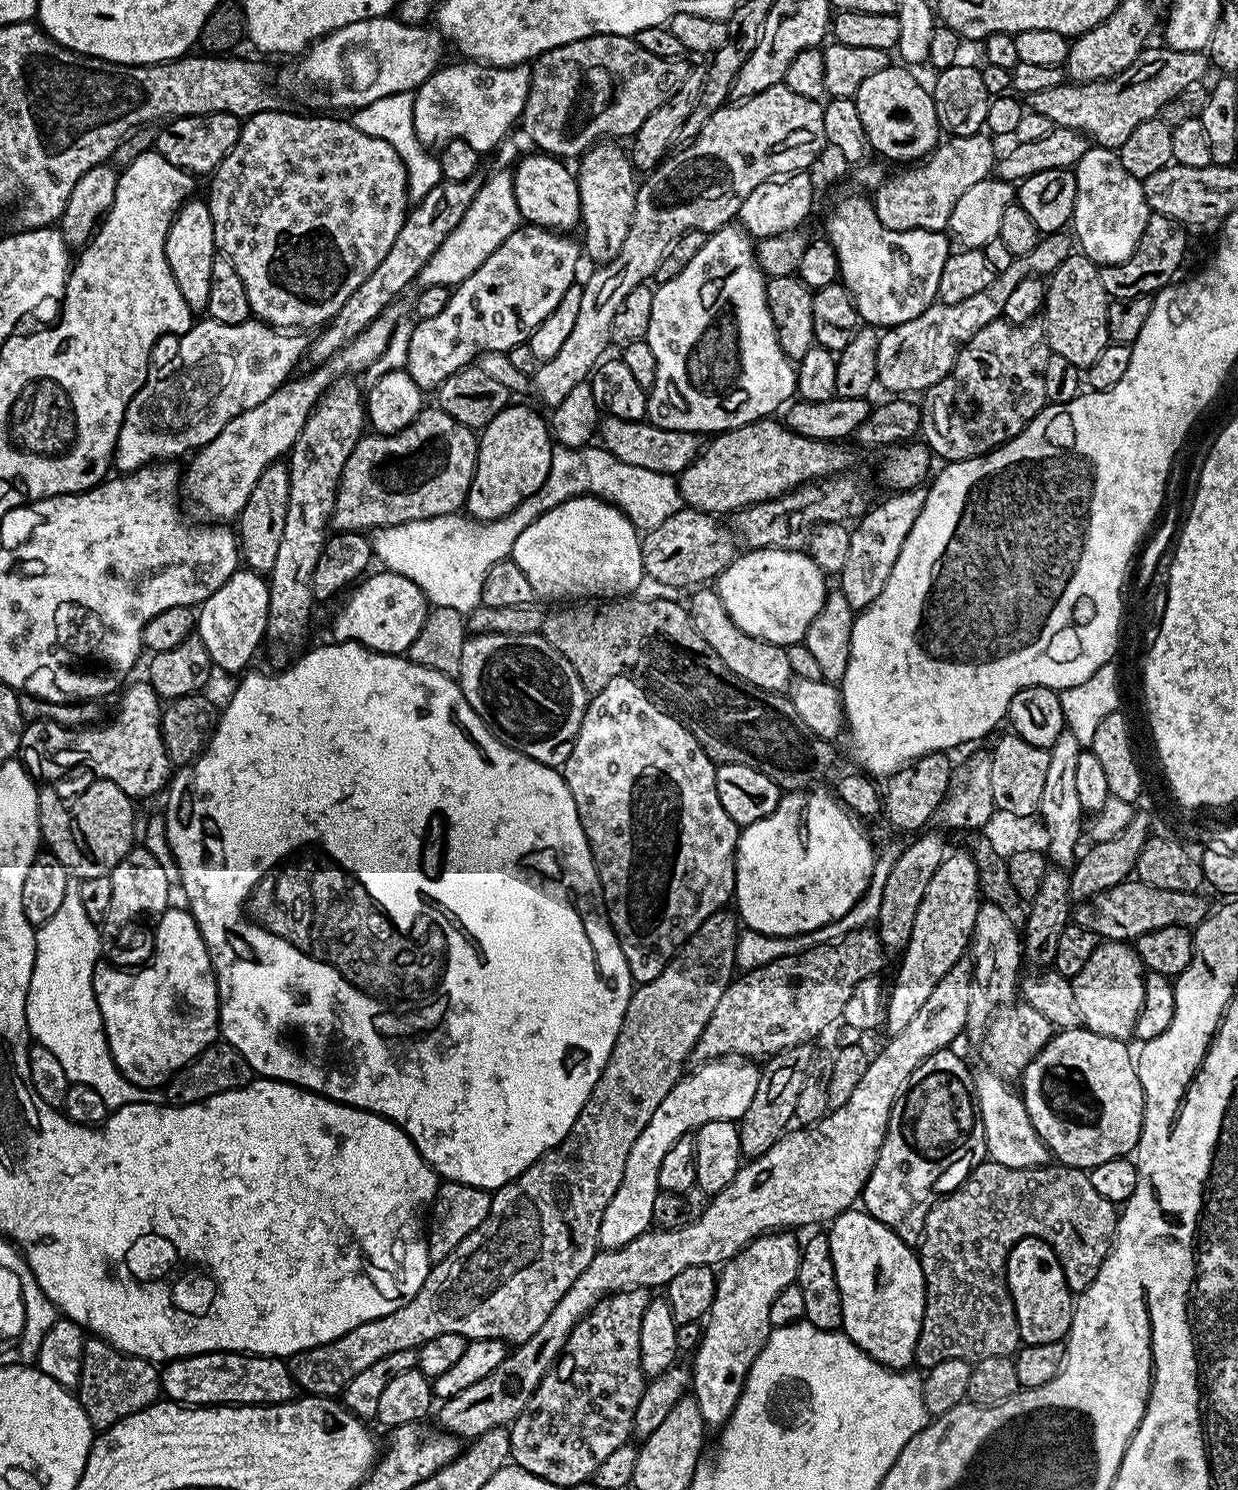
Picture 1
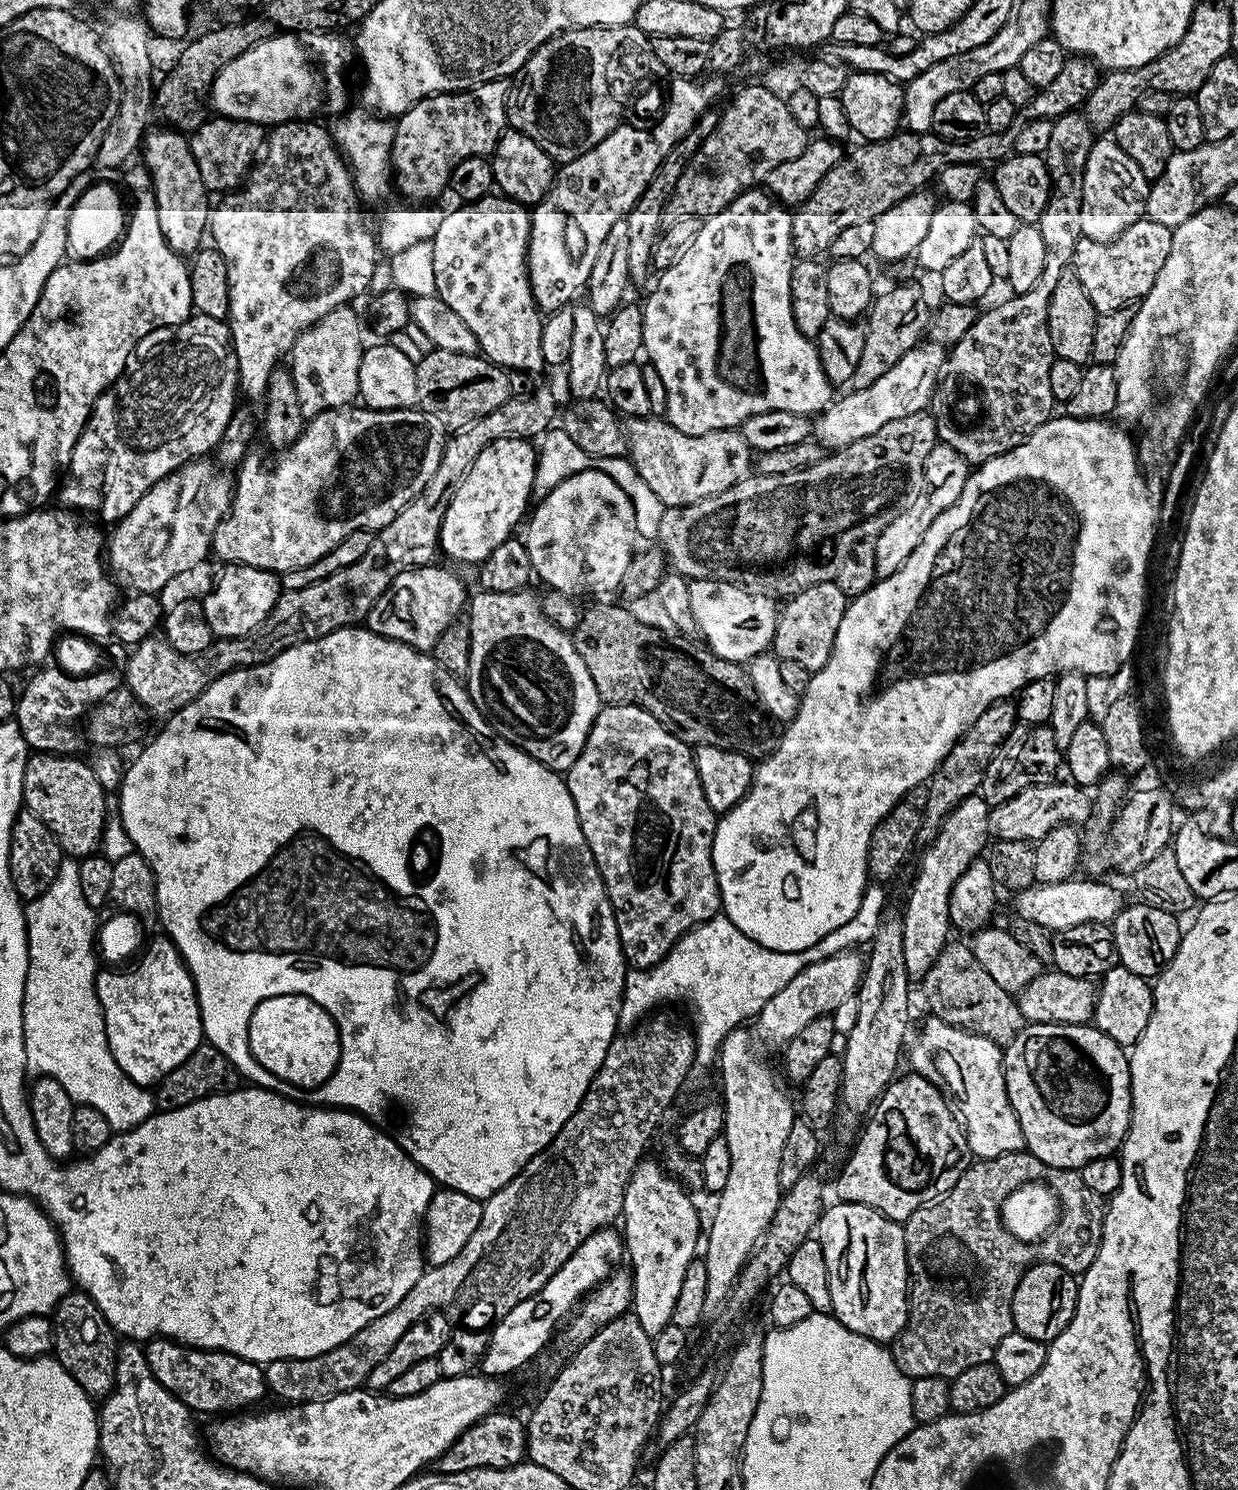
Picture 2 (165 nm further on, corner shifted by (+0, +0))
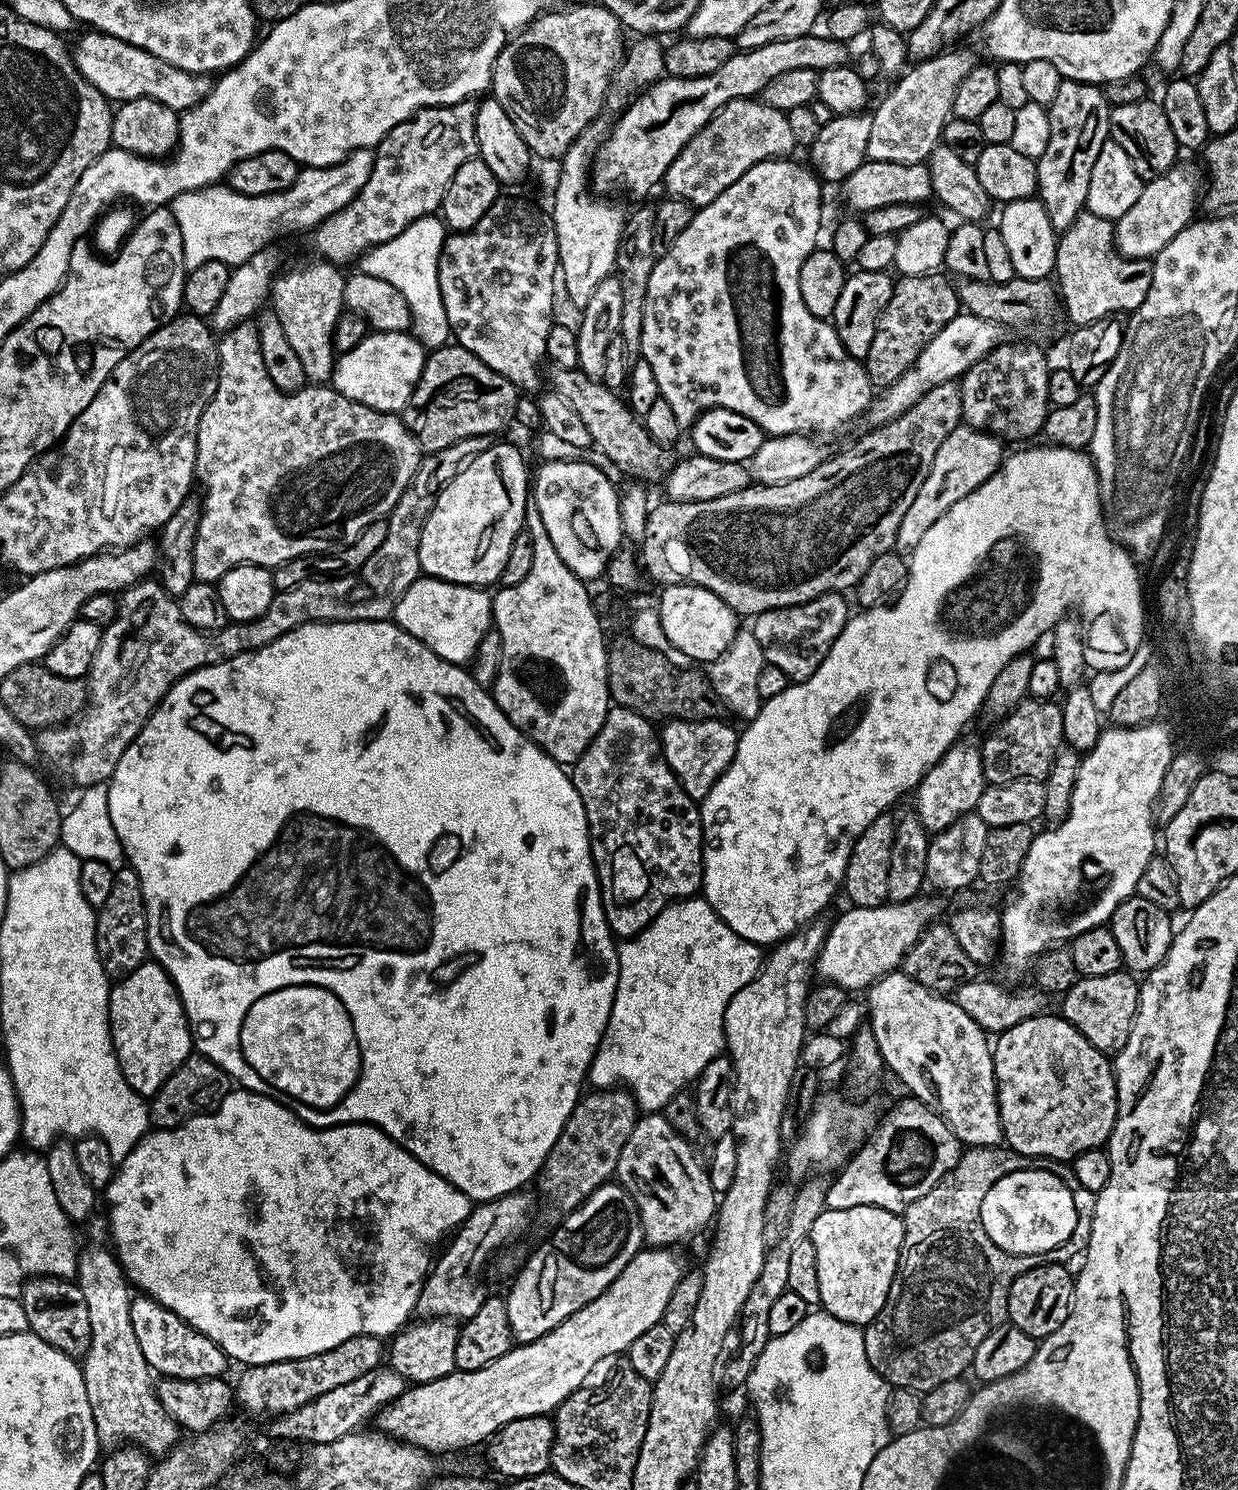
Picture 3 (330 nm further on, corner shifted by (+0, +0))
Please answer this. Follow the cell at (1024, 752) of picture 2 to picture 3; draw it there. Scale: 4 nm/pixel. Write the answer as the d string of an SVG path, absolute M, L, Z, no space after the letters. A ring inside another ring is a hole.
M1025 698L1013 712L995 725L996 728L982 743L984 778L989 785L1003 785L1015 780L1032 779L1043 781L1056 757L1056 751L1064 744L1062 710L1055 699L1033 700Z

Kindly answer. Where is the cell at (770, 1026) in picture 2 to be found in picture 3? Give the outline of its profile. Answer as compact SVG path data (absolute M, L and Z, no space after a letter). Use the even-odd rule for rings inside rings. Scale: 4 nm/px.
M921 894L901 904L879 904L873 908L845 907L845 912L827 929L824 944L816 958L814 972L821 981L837 984L849 993L867 990L875 980L887 972L897 971L904 963L904 955L918 942L928 925L941 919L944 904L936 896Z

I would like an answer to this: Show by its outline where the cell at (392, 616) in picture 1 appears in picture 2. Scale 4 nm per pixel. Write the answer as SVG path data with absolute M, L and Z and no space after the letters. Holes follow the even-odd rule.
M436 567L411 568L398 574L369 610L368 629L420 652L431 653L438 638L442 638L442 630L446 630L446 626L450 626L450 622L454 622L466 608L463 582L450 569Z

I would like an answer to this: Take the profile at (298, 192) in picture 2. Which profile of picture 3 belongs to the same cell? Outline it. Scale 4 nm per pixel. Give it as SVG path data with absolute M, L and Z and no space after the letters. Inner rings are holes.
M245 322L231 328L219 337L220 369L218 370L218 382L214 390L214 398L202 410L202 418L198 422L196 431L196 474L198 484L204 487L202 495L202 511L200 525L194 542L194 574L196 580L218 582L222 574L226 574L234 566L239 564L257 564L263 568L275 570L287 560L299 560L311 557L311 552L336 552L348 547L349 544L362 534L370 522L382 520L387 517L392 508L398 502L398 498L406 490L406 486L414 478L416 468L422 459L422 449L417 440L412 437L408 427L404 425L399 415L391 412L375 412L370 406L362 402L354 402L350 398L340 396L340 416L311 416L312 407L316 404L316 396L311 392L311 387L305 386L299 392L283 392L270 382L266 374L266 366L262 366L262 354L258 346L258 334L256 325Z

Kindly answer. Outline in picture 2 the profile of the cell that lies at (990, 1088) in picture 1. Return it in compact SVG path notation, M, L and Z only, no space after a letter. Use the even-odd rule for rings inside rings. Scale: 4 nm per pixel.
M928 1018L920 1037L914 1040L906 1052L906 1060L912 1063L911 1071L918 1076L928 1076L928 1063L932 1060L937 1074L944 1079L943 1087L949 1093L952 1091L960 1096L958 1112L962 1117L964 1135L968 1137L969 1153L981 1160L989 1160L1021 1151L1024 1148L1024 1135L1018 1114L1014 1114L1014 1106L1010 1106L1010 1098L1006 1094L1001 1045L935 1018Z

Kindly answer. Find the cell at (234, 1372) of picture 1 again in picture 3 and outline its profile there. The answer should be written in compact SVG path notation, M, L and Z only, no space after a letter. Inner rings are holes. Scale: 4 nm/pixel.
M140 1294L133 1299L130 1322L134 1325L134 1334L142 1349L142 1358L146 1358L149 1368L161 1377L187 1380L223 1377L224 1371L230 1367L228 1355L214 1341L178 1318L174 1310L166 1310L166 1306L159 1304L152 1296Z

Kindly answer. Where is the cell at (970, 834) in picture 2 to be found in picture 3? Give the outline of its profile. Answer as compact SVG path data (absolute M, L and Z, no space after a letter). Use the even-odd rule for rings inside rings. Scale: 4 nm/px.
M957 742L946 750L946 754L935 764L914 789L916 795L915 815L921 828L935 834L946 830L960 816L975 812L979 798L986 787L984 758L979 747Z

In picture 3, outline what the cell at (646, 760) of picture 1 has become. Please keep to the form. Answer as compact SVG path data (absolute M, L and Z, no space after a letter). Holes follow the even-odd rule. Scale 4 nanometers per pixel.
M609 707L598 734L570 768L572 785L578 790L578 798L582 798L586 810L592 860L600 880L608 929L616 938L636 936L673 900L697 895L704 883L704 831L700 825L700 810L697 801L682 790L664 760L660 738L652 724L649 717L639 716L629 708Z

